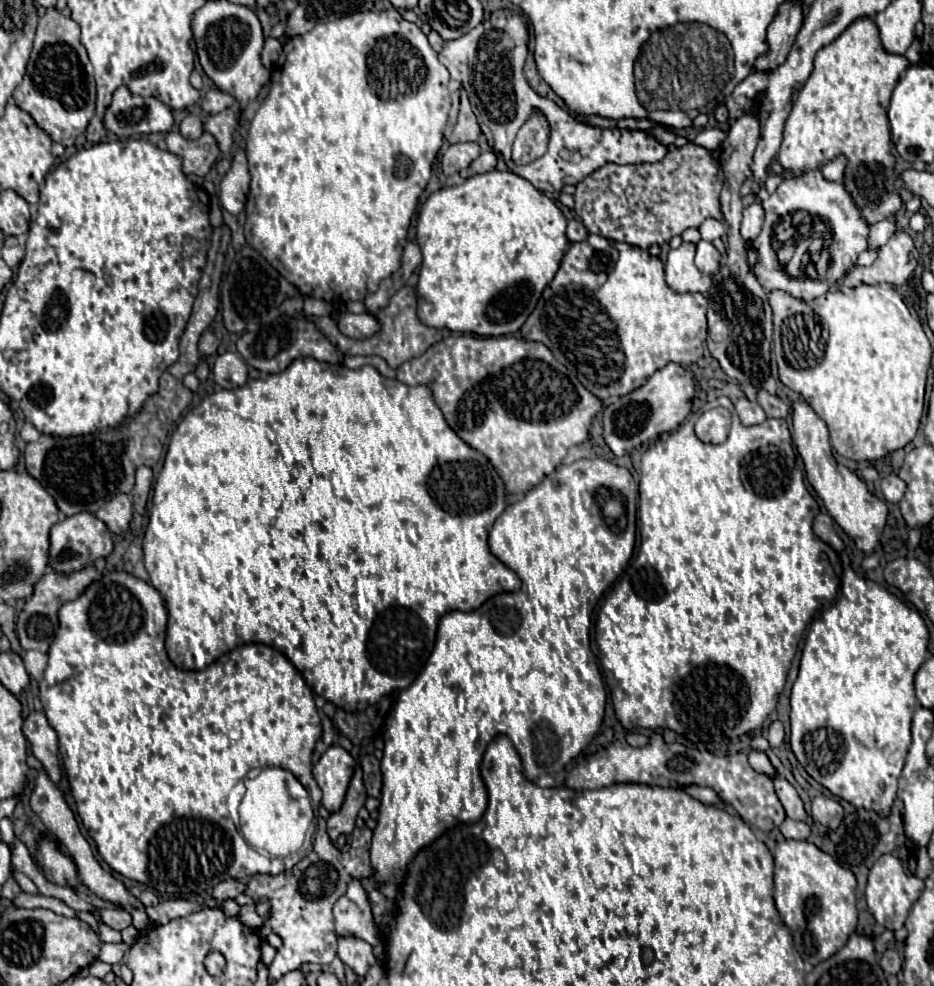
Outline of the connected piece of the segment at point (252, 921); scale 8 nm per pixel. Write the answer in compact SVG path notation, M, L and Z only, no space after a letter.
M246 904L246 906L242 906L240 908L240 912L238 912L238 918L240 918L240 922L244 924L244 926L248 926L248 928L262 928L262 924L264 924L264 920L266 918L260 918L258 914L256 914L256 910L254 910L254 904Z

